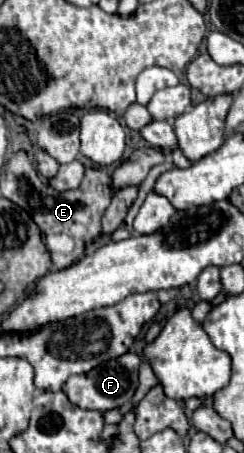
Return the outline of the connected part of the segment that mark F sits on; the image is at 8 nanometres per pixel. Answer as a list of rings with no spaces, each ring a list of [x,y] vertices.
[[[125,353],[113,361],[107,361],[99,367],[95,367],[89,373],[83,375],[71,375],[67,379],[67,383],[63,385],[65,395],[69,397],[71,403],[75,403],[81,409],[97,409],[97,411],[109,411],[109,409],[117,409],[123,403],[131,401],[137,385],[139,385],[139,355],[135,353]]]

